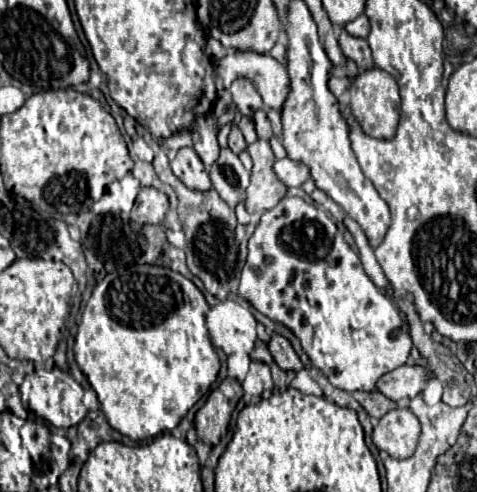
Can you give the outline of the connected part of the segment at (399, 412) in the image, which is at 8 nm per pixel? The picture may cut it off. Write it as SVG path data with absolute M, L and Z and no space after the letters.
M407 406L387 412L373 428L373 444L391 458L407 458L415 452L419 440L419 420Z

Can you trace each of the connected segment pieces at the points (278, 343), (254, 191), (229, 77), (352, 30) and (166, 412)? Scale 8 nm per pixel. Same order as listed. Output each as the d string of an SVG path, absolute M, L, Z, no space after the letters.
M273 332L271 340L267 342L267 348L269 348L269 352L271 352L271 356L273 356L273 360L275 360L275 364L279 368L283 368L283 370L295 370L295 372L299 368L303 368L299 356L295 354L295 350L291 346L291 342L287 338L283 338L281 334Z
M257 140L249 144L247 150L253 158L253 168L247 198L243 202L245 210L249 214L271 210L287 194L287 186L273 172L275 156L271 152L271 146L267 140Z
M229 50L227 56L223 56L221 60L215 60L213 76L215 76L217 90L229 88L235 78L251 80L253 86L257 88L257 92L261 94L267 108L281 110L283 100L287 98L287 70L271 54L259 54L259 52L253 52L253 50Z
M361 14L361 16L357 16L355 20L347 22L347 24L345 24L345 30L347 30L351 36L367 38L367 36L369 36L369 32L371 32L371 24L369 24L367 16L365 16L365 14Z
M131 266L123 272L107 274L93 290L75 336L75 358L93 390L99 396L107 422L131 440L145 440L163 430L173 430L187 410L209 392L219 372L219 356L209 340L205 314L209 304L201 290L163 266Z

